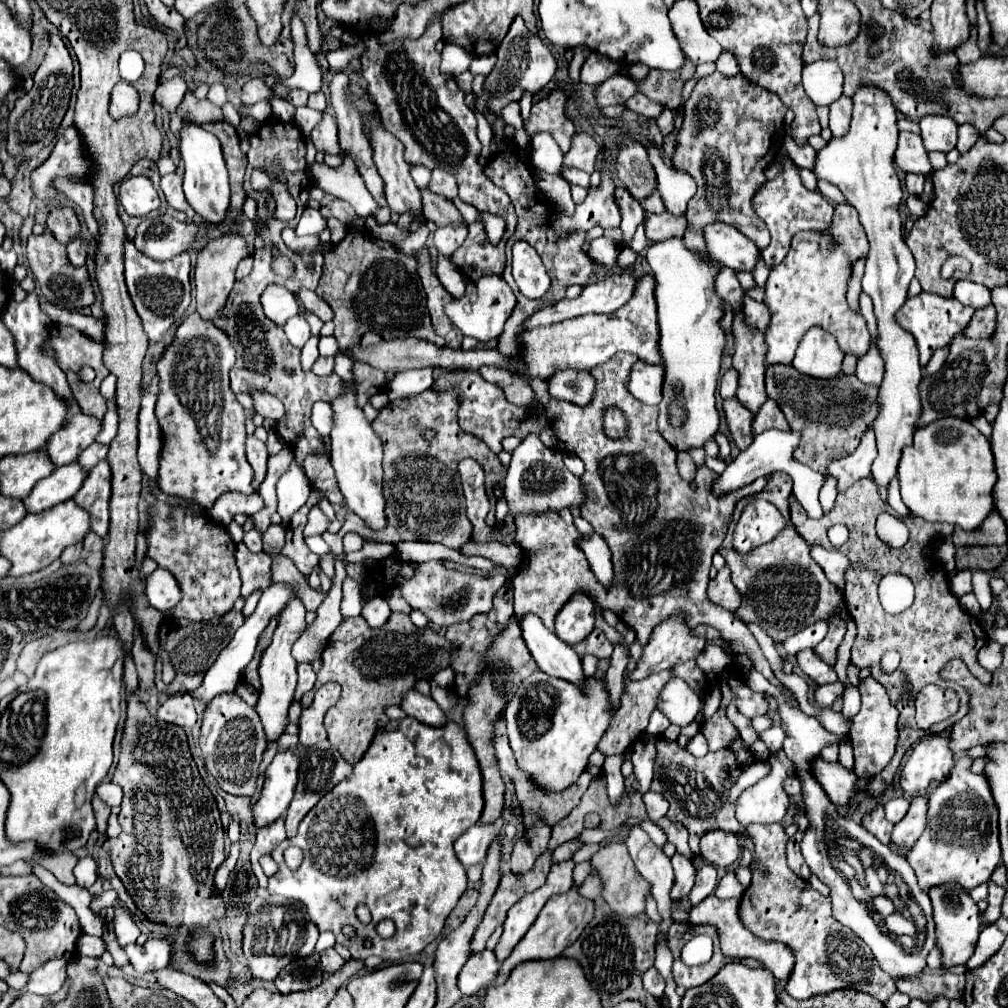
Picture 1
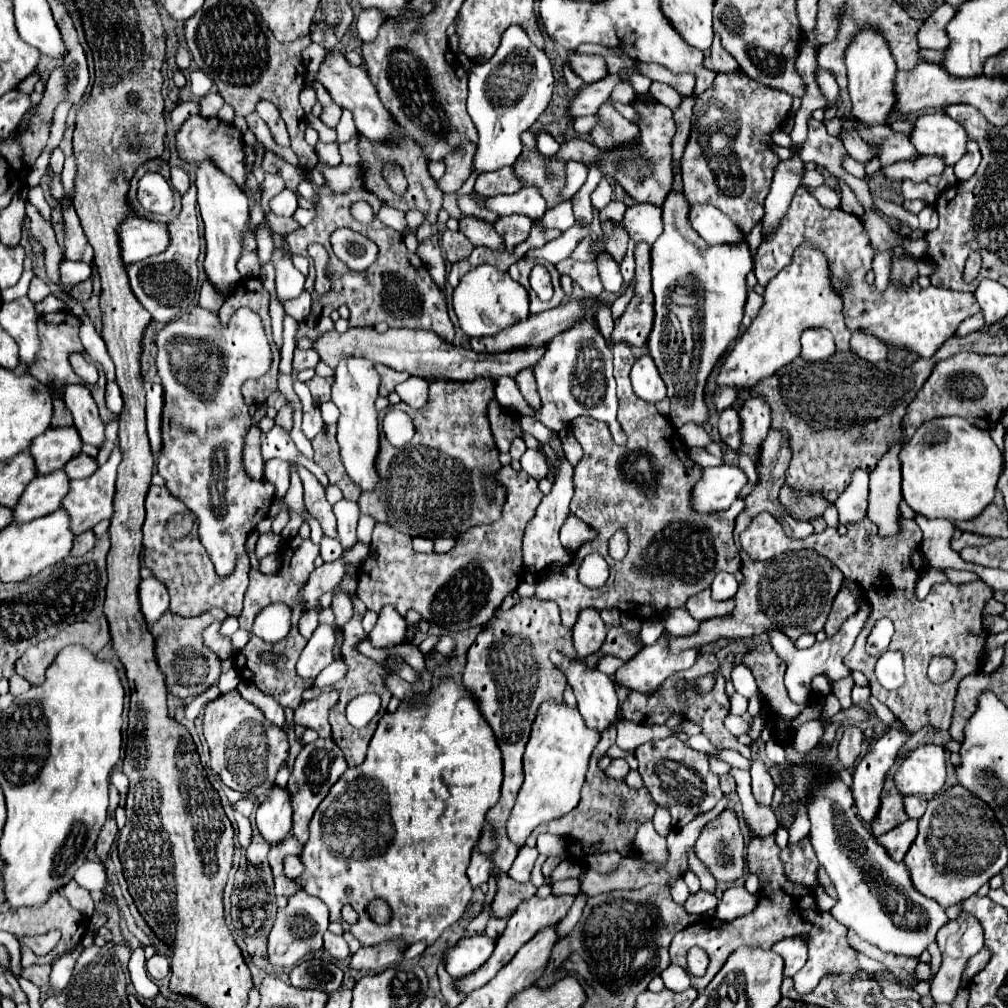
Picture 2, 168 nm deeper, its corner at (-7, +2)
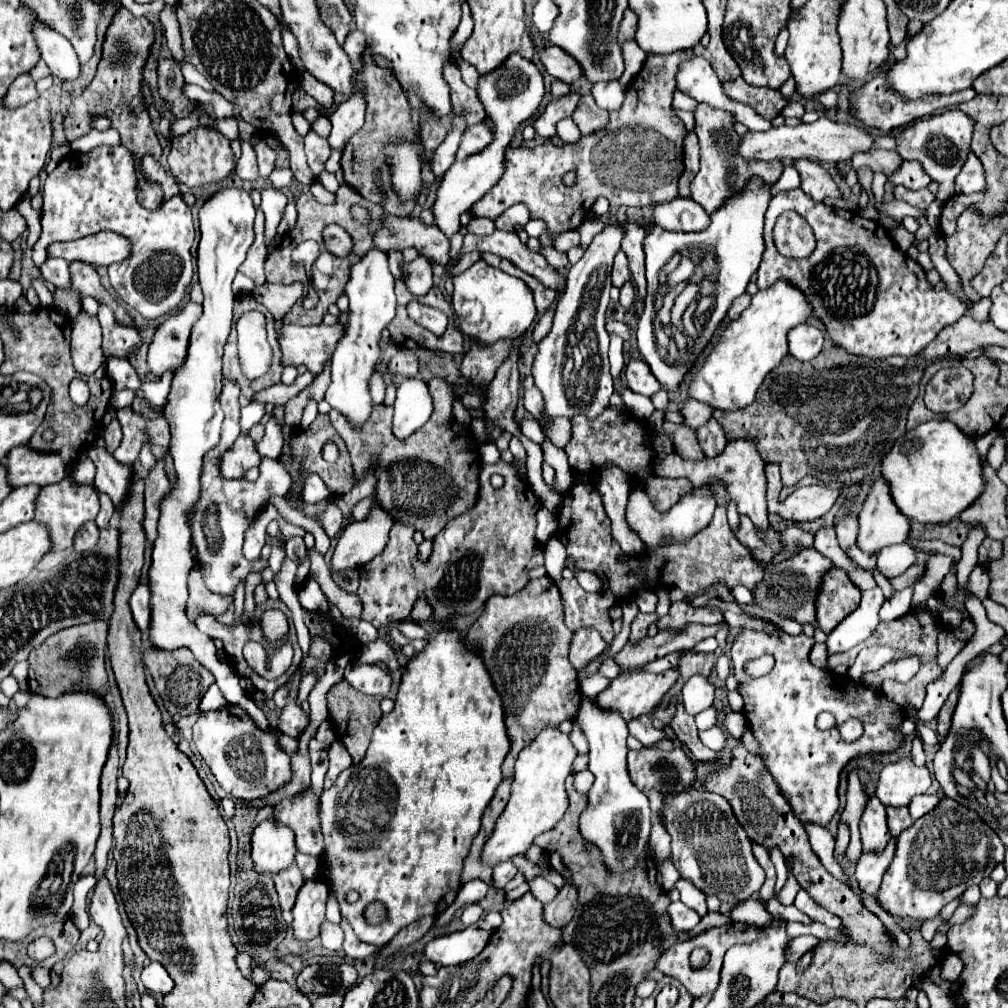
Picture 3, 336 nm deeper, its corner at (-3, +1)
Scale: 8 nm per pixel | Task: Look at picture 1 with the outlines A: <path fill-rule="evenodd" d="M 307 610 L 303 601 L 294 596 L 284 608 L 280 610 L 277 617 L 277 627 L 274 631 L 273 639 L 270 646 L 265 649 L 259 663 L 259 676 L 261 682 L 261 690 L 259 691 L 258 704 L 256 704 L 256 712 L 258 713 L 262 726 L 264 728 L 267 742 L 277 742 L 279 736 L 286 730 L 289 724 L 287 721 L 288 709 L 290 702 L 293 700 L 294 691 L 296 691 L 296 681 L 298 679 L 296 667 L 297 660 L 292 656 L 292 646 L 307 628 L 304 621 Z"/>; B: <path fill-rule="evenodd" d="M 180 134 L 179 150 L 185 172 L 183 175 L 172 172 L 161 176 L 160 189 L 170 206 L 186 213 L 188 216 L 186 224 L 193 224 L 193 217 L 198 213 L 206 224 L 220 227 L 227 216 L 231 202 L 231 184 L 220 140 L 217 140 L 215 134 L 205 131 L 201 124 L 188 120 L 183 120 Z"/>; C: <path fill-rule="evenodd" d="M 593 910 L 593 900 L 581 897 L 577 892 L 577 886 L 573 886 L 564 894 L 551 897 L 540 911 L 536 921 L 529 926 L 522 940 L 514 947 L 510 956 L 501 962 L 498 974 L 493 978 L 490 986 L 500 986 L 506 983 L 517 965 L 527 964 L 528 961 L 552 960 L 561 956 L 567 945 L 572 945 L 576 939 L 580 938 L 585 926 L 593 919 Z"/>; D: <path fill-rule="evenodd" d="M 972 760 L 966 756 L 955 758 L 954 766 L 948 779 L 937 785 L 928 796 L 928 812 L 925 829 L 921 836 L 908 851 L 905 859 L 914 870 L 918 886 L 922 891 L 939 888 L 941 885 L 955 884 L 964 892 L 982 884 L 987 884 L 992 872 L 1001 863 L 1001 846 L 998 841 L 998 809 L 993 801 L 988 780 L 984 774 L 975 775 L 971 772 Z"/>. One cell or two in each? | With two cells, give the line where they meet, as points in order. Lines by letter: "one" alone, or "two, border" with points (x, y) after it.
A: one
B: two, border (182, 175), (182, 192), (188, 204), (195, 212)
C: one
D: one

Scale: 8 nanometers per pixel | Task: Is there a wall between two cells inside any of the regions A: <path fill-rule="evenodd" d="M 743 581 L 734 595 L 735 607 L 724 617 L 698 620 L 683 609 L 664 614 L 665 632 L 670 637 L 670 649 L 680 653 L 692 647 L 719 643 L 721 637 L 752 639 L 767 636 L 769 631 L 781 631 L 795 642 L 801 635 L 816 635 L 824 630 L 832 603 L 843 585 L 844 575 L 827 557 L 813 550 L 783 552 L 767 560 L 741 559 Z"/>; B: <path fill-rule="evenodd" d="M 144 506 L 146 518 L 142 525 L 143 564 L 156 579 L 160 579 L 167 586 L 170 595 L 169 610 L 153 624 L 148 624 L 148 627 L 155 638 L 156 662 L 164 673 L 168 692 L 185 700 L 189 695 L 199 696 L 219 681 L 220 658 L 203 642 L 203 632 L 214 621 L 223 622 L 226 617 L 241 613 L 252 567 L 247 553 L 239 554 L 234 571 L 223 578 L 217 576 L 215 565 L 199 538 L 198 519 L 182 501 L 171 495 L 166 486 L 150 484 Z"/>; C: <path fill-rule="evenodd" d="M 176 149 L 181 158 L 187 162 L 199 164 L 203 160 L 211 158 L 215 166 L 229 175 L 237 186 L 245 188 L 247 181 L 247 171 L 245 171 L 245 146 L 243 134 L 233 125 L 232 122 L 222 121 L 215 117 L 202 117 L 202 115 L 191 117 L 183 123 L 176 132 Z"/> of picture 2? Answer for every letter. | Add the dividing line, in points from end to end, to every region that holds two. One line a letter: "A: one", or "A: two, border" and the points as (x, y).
A: two, border (700, 620), (697, 630), (691, 634), (686, 636), (668, 634)
B: two, border (169, 610), (187, 617), (198, 615), (210, 608), (217, 607), (228, 615)
C: one

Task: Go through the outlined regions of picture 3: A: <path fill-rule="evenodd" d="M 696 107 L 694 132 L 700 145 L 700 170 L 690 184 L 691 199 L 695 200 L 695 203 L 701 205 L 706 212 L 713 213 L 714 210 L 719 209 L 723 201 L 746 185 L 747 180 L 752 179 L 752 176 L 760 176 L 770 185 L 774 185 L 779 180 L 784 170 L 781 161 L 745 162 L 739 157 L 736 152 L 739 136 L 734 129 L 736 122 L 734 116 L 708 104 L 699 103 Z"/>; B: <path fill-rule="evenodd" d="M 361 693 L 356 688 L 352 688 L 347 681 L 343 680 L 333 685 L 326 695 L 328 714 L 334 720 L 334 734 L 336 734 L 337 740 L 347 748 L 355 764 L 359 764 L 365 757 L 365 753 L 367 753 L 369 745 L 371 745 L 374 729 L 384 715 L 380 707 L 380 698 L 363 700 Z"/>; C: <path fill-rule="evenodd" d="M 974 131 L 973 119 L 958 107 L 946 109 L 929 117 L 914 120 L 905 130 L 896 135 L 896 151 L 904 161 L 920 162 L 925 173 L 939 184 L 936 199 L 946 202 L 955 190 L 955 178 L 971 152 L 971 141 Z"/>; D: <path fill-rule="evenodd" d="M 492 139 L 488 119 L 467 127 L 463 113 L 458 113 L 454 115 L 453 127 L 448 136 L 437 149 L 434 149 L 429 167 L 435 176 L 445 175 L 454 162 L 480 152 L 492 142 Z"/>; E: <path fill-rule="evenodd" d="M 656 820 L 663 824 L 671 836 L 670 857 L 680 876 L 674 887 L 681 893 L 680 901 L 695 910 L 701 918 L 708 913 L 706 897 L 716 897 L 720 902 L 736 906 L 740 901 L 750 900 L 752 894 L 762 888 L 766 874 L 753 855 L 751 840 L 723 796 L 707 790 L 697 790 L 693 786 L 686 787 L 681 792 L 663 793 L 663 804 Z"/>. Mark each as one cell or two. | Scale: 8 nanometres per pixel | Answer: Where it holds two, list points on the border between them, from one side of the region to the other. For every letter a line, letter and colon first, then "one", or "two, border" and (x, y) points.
A: one
B: one
C: one
D: two, border (467, 127), (459, 140), (455, 153), (456, 160)
E: two, border (680, 879), (690, 881), (706, 896)

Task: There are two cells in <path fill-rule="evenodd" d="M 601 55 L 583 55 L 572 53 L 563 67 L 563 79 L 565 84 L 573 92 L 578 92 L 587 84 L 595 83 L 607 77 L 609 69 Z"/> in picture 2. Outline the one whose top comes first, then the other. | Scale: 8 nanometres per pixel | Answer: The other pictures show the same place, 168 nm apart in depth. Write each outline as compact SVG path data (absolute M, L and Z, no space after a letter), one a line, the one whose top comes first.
M572 53L568 63L577 76L586 84L595 83L607 77L609 69L607 63L601 55L583 55Z
M568 62L564 63L563 66L563 79L565 79L565 84L571 89L571 91L578 92L587 85L579 76L576 75L576 73L573 72Z

